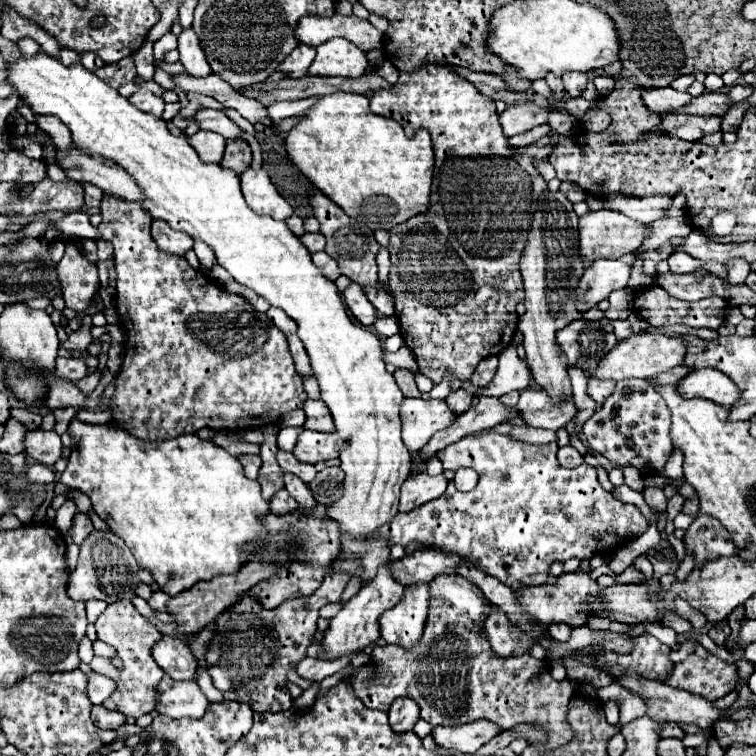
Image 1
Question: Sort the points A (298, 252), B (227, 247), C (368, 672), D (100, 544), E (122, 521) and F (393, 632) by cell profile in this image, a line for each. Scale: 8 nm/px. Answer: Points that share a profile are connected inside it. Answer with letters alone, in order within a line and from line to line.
A B
C
D
E
F

